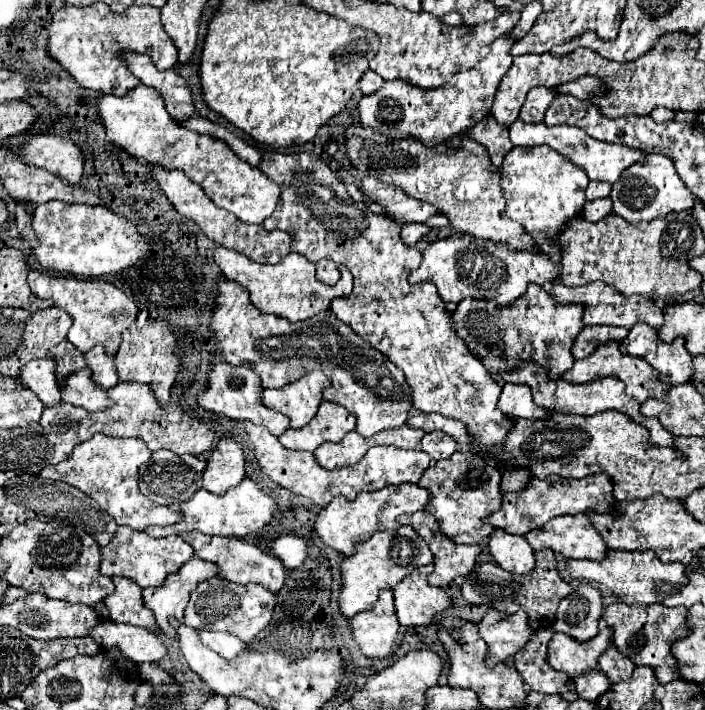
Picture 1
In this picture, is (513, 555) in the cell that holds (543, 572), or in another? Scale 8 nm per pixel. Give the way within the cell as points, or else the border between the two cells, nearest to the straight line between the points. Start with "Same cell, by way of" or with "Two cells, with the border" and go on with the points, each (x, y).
Two cells, with the border (494, 561), (507, 572), (527, 575), (535, 567), (534, 551)

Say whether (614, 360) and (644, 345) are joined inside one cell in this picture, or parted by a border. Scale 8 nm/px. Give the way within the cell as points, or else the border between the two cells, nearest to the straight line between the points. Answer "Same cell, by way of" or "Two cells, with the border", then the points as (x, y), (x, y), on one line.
Two cells, with the border (619, 343), (619, 350), (623, 354), (644, 358), (652, 366), (652, 371), (656, 372), (658, 379), (663, 384), (670, 385), (670, 387)

